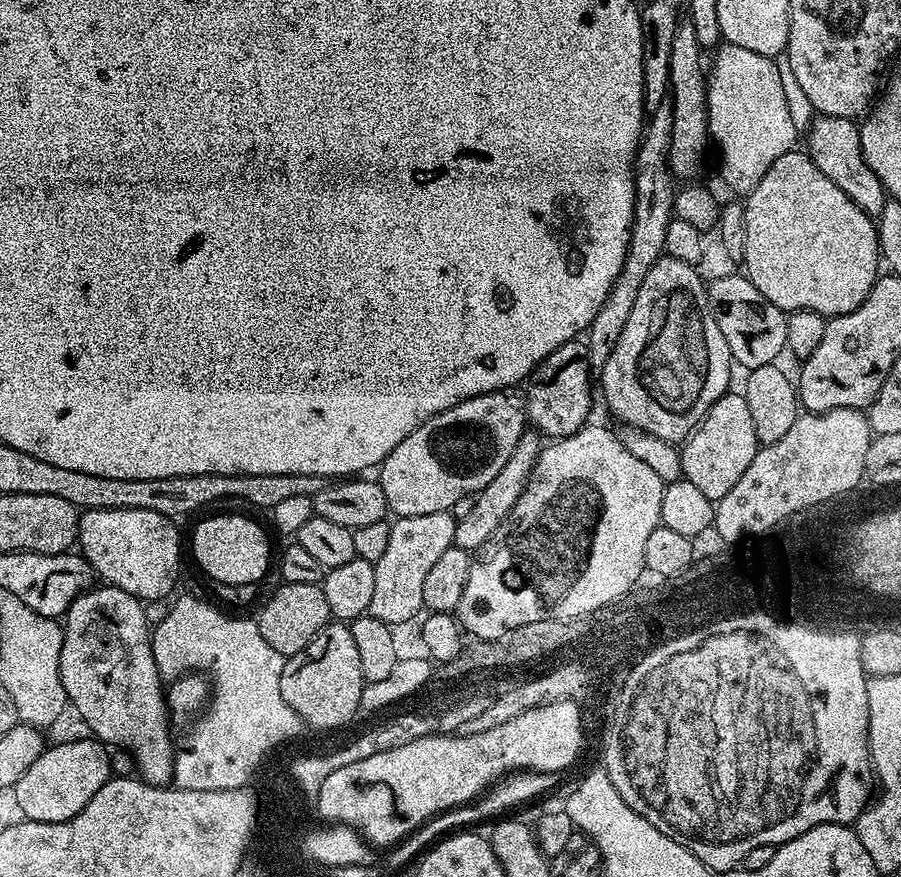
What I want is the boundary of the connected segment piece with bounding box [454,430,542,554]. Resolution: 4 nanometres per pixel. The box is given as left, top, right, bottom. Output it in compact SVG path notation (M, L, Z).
M525 430L521 434L518 438L518 446L514 446L514 454L510 454L510 458L506 458L506 466L502 466L502 470L498 470L498 474L494 474L492 481L481 492L476 493L474 510L471 510L470 514L466 514L466 518L456 522L455 547L466 550L469 554L475 553L476 549L481 548L496 533L498 526L502 526L502 522L508 518L510 510L514 510L514 502L518 502L518 498L522 498L522 490L526 490L526 482L534 470L541 447L540 432Z

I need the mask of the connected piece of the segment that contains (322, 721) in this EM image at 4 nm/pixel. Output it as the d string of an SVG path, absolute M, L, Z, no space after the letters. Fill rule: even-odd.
M329 622L298 654L283 661L284 669L279 669L280 693L282 698L300 715L301 721L312 728L340 728L352 720L355 712L361 711L360 699L366 683L362 674L361 659L358 658L357 643L349 625L344 622Z

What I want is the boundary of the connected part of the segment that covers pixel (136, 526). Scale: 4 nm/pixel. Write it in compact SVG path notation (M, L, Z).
M96 510L80 512L78 548L93 573L105 585L126 590L141 602L171 597L177 591L176 575L180 572L180 536L169 517L154 510Z

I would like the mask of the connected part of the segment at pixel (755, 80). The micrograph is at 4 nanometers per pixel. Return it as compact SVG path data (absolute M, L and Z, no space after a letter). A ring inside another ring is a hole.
M725 43L716 54L708 78L708 131L714 137L715 147L720 147L720 160L724 163L720 176L725 186L732 194L747 194L762 182L766 170L782 154L797 147L798 133L794 122L790 122L790 106L786 106L782 78L773 57L730 43Z

